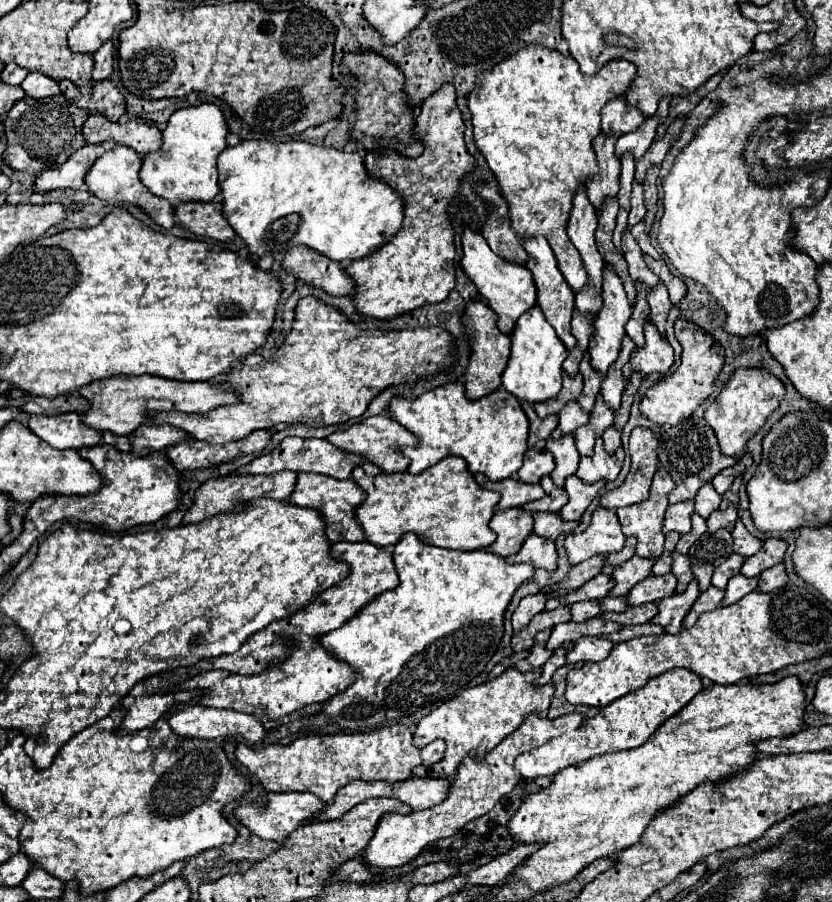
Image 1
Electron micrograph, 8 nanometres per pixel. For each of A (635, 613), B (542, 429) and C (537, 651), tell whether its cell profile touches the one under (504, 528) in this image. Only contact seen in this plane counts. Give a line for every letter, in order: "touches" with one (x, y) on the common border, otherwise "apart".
A: apart
B: apart
C: apart

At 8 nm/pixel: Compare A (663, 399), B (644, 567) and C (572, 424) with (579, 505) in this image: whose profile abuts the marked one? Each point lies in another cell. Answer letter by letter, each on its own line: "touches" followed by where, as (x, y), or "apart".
A: apart
B: apart
C: apart

